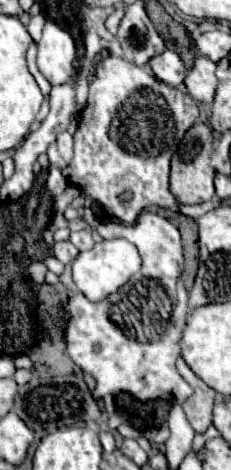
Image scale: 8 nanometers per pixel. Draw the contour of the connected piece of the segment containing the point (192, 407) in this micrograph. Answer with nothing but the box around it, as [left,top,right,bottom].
[177,357,215,433]

